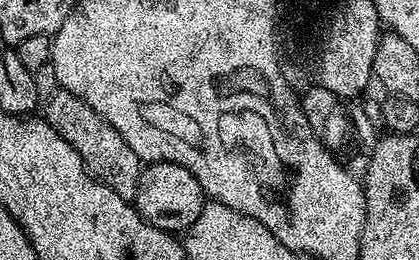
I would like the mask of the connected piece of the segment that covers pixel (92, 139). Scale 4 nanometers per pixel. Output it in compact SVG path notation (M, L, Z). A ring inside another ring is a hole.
M55 90L44 100L44 108L45 106L46 123L53 126L56 134L60 134L60 138L64 138L64 142L68 142L68 146L72 146L72 150L76 150L76 154L80 154L80 158L91 176L97 178L101 184L107 184L109 188L116 190L116 194L120 194L120 198L133 201L138 189L138 180L142 177L144 164L132 150L132 146L128 146L128 142L124 142L124 138L120 138L116 126L112 126L104 118L100 118L100 114L96 114L96 110L92 110L92 106L88 106L88 102L76 98L76 94L71 92Z

